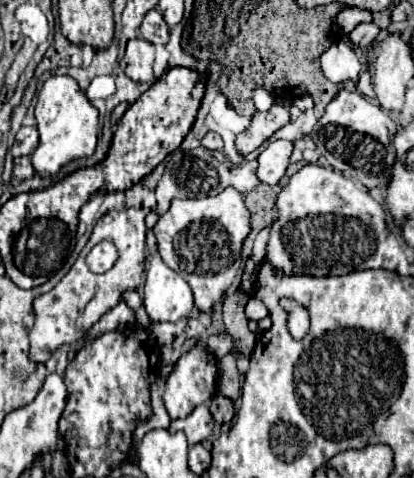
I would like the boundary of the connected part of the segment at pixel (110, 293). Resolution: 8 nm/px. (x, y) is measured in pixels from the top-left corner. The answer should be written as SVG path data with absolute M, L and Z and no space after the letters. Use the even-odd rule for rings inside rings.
M125 209L125 211L111 211L103 215L95 229L91 239L87 241L85 249L81 251L79 259L71 267L71 271L49 291L35 299L33 311L35 311L35 323L29 331L29 357L31 361L47 361L51 353L61 347L63 343L71 343L75 339L81 339L89 327L99 321L103 313L107 313L111 307L115 307L121 301L121 293L127 289L135 289L141 283L141 271L143 271L143 253L145 253L145 217L149 209ZM101 239L109 239L115 243L119 251L117 263L103 275L93 273L85 257Z

